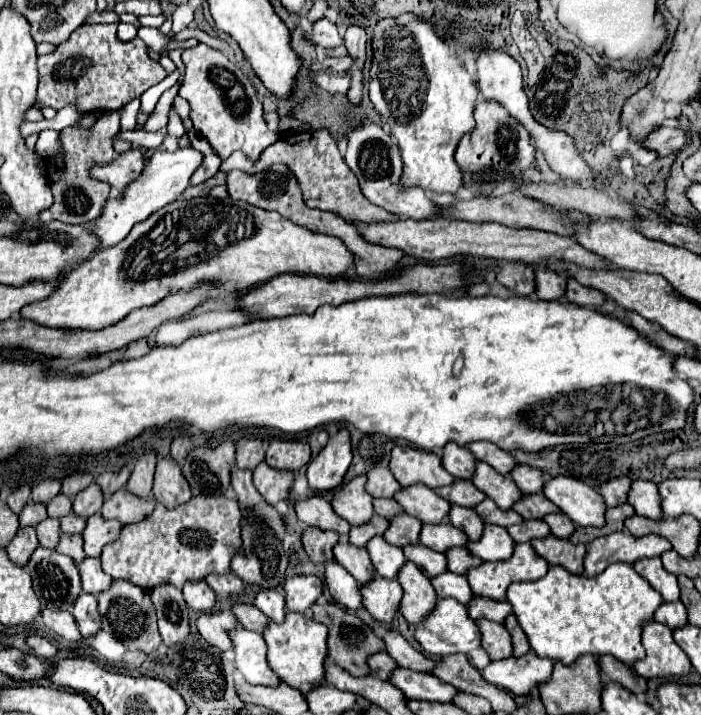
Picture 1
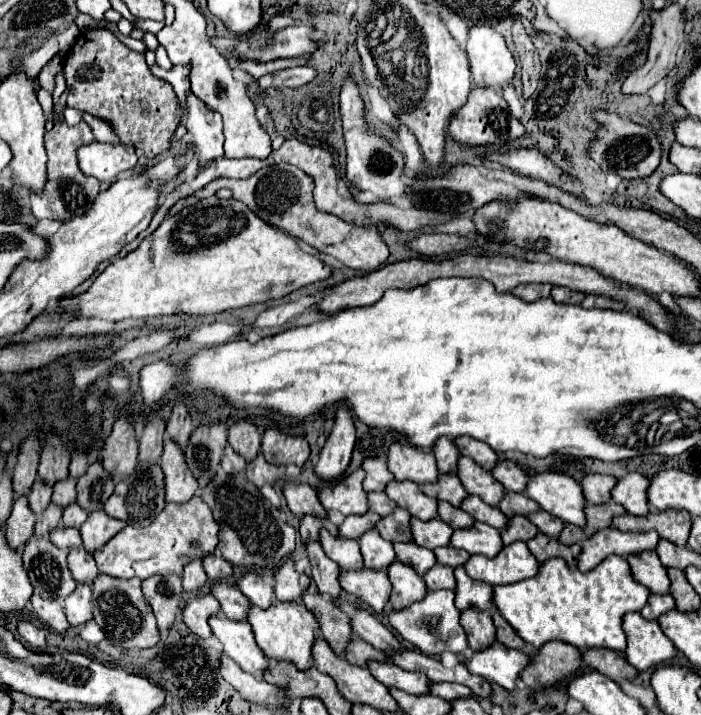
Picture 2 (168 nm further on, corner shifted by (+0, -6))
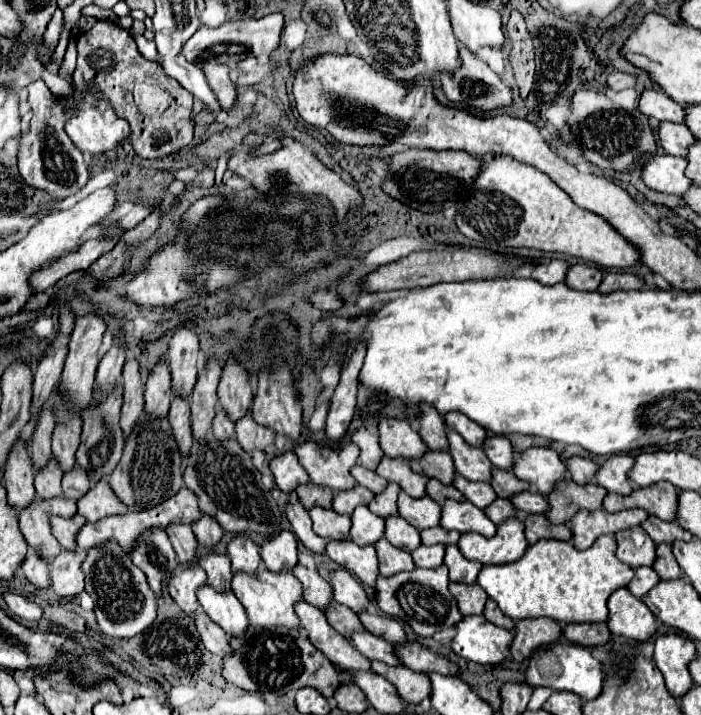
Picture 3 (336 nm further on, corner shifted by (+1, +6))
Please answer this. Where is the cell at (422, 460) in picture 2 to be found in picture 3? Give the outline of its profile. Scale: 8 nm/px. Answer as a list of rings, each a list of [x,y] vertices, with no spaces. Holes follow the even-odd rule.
[[[381,418],[379,420],[379,438],[381,438],[381,450],[385,456],[391,458],[421,458],[427,450],[421,436],[411,428],[407,420],[399,418]]]

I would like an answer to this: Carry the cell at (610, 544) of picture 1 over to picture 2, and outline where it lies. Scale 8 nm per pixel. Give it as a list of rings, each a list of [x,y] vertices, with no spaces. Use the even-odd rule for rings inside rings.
[[[606,528],[596,532],[592,538],[584,540],[582,554],[578,558],[578,570],[588,572],[594,570],[606,556],[630,556],[646,550],[656,550],[660,536],[650,532],[620,532],[618,528]]]

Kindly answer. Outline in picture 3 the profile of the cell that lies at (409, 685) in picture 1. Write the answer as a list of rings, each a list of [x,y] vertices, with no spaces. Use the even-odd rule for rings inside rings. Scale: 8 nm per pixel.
[[[367,630],[353,632],[353,636],[349,636],[349,642],[355,644],[355,648],[369,660],[381,660],[391,666],[401,664],[393,652],[393,646],[387,644],[387,640],[383,640],[381,636],[373,636]]]

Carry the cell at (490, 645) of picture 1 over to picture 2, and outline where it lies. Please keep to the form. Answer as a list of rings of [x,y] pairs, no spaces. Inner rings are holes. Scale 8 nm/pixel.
[[[470,608],[462,612],[460,624],[466,630],[468,644],[472,650],[484,650],[496,642],[496,628],[492,624],[492,614]]]

